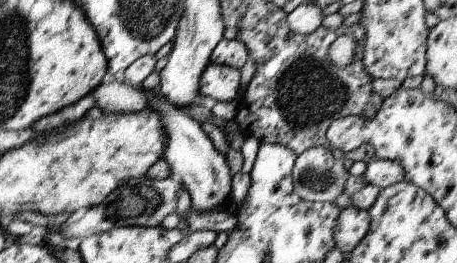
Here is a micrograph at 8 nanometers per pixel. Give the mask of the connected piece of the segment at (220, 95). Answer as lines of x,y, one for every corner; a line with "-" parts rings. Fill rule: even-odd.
210,63
200,84
200,93
214,101
238,100
241,85
241,70
228,65

